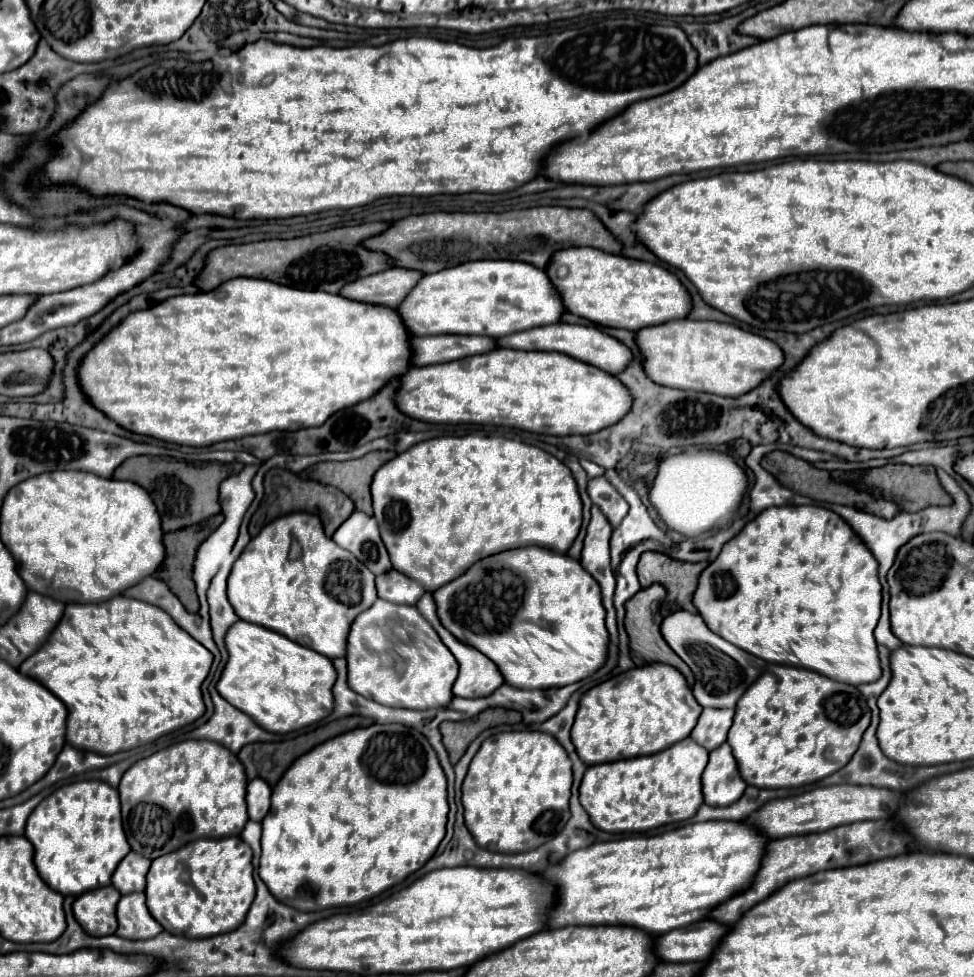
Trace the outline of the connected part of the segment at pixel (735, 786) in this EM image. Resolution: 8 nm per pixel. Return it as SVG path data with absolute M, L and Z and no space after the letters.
M725 742L721 744L719 748L711 750L709 752L709 764L703 772L703 796L705 796L705 802L709 806L729 806L733 802L737 802L741 798L741 794L745 792L747 784L743 782L739 770L737 770L737 762L731 754L731 746Z

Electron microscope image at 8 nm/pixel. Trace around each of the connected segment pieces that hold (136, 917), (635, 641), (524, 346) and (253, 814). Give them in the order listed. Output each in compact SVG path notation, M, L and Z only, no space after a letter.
M143 892L121 896L117 904L117 920L119 928L115 934L127 940L147 940L163 932L163 926L147 910Z
M651 584L649 588L643 588L639 590L631 600L627 600L625 604L625 610L627 610L627 616L625 616L625 630L627 630L627 636L629 636L629 648L631 652L635 652L637 656L641 656L645 662L663 662L663 664L669 664L673 668L677 668L685 680L687 680L687 686L693 686L693 674L691 670L687 668L687 664L667 646L667 642L663 640L661 632L659 632L659 626L661 626L661 614L659 614L659 604L663 602L665 598L665 588L661 584Z
M549 324L549 326L539 326L531 328L519 334L509 334L503 336L501 340L495 340L497 348L515 348L515 350L541 350L541 352L561 352L567 354L579 362L591 364L601 368L603 372L615 374L621 372L627 362L631 362L631 352L627 346L623 346L619 340L599 332L595 326L577 326L577 324Z
M251 780L247 786L247 806L249 806L249 818L255 822L261 822L265 814L269 812L269 798L271 798L271 786L265 780Z

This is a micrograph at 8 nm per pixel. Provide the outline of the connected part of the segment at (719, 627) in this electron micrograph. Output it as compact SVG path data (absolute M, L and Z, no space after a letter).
M783 506L763 510L701 572L693 604L709 630L767 662L801 666L851 686L875 682L881 676L873 638L881 606L877 560L851 526L827 508Z

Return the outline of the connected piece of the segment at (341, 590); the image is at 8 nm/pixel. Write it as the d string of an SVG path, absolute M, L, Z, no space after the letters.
M293 512L263 526L261 532L247 544L243 556L239 556L239 560L233 564L227 582L227 596L241 620L279 632L289 640L333 660L345 656L349 628L353 620L377 600L377 590L373 572L369 572L365 564L359 564L351 552L339 548L325 536L319 516L309 512Z

